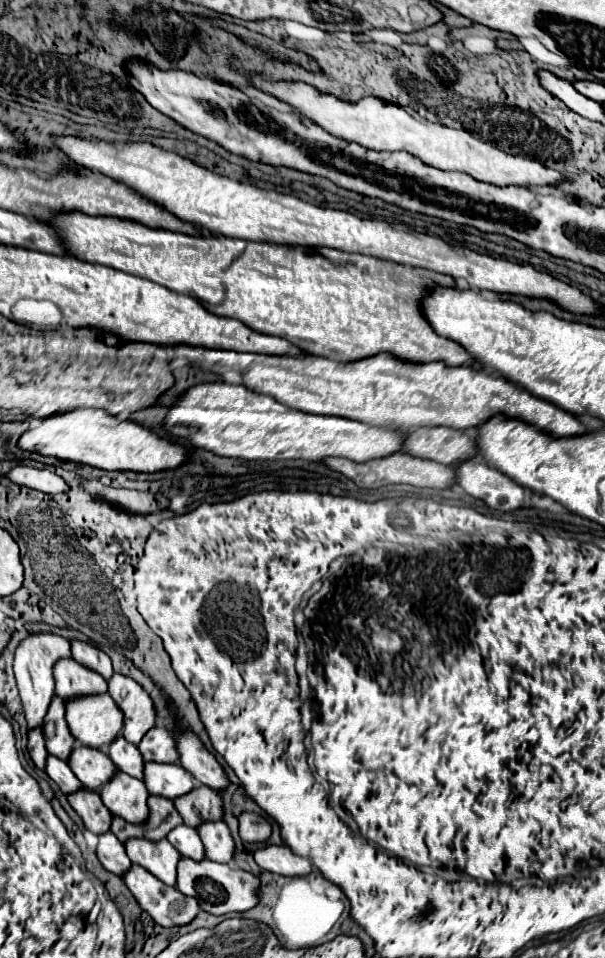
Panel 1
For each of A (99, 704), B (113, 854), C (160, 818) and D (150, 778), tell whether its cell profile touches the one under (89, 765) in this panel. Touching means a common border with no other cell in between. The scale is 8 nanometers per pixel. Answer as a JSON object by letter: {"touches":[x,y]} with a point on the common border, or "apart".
{"A":{"touches":[89,745]},"B":"apart","C":"apart","D":"apart"}

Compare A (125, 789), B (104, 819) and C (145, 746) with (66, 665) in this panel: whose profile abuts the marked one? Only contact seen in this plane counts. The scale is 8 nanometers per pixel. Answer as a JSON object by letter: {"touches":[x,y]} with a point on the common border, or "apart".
{"A":"apart","B":"apart","C":"apart"}

